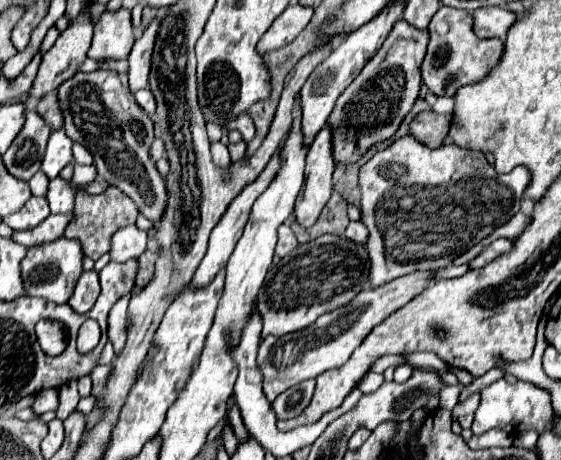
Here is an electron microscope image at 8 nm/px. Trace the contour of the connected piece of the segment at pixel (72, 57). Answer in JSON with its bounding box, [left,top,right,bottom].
[29,16,93,98]

